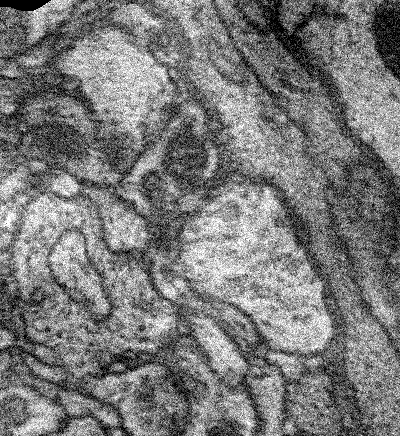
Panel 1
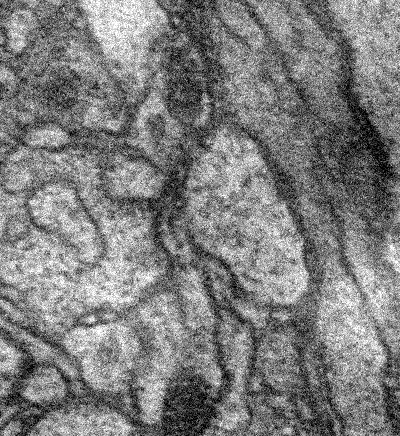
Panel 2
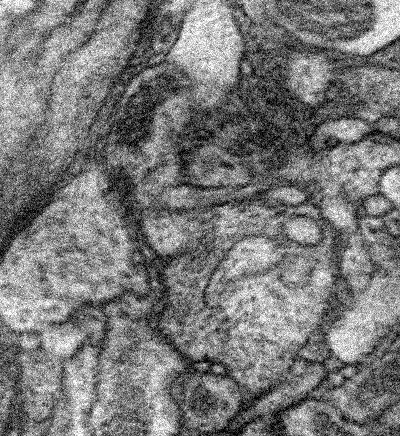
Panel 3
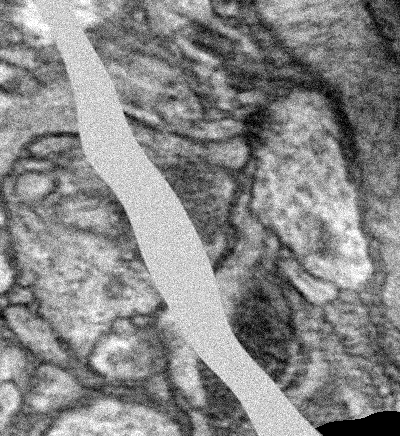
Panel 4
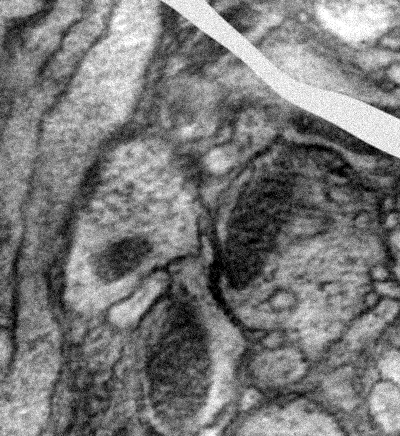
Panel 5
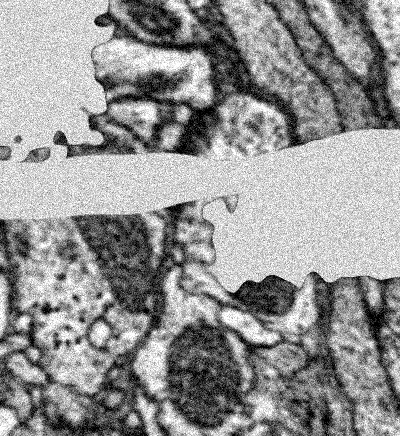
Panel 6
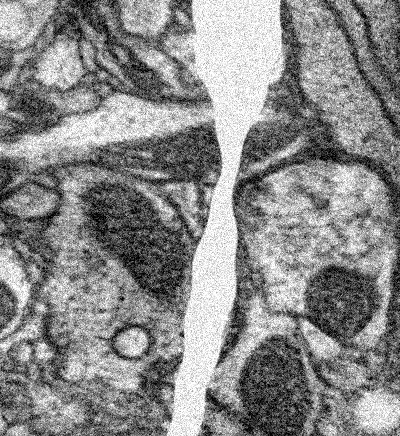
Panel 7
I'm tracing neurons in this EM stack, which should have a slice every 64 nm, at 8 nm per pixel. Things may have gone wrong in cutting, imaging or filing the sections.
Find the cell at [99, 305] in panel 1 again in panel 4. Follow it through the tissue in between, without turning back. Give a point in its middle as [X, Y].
[80, 213]

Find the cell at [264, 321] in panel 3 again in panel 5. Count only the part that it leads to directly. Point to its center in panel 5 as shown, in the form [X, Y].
[251, 258]

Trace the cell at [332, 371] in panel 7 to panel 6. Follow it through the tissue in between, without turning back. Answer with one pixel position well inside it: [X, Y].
[289, 356]

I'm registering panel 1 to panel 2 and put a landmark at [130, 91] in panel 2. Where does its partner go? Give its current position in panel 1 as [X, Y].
[127, 148]

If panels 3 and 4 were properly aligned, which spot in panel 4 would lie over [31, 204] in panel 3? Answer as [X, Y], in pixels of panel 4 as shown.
[355, 146]

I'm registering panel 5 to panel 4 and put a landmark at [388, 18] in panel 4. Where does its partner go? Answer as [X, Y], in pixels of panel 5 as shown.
[58, 75]

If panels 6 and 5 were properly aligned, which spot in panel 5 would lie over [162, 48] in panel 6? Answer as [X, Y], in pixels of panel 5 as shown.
[231, 60]

